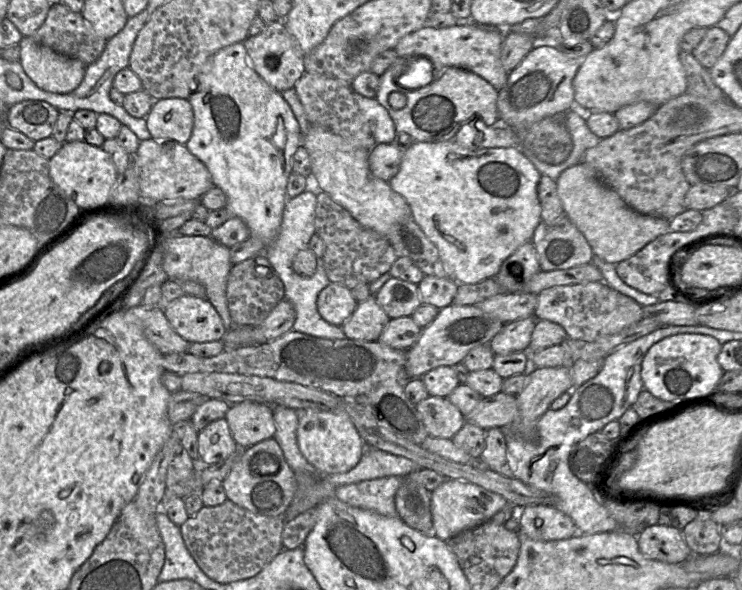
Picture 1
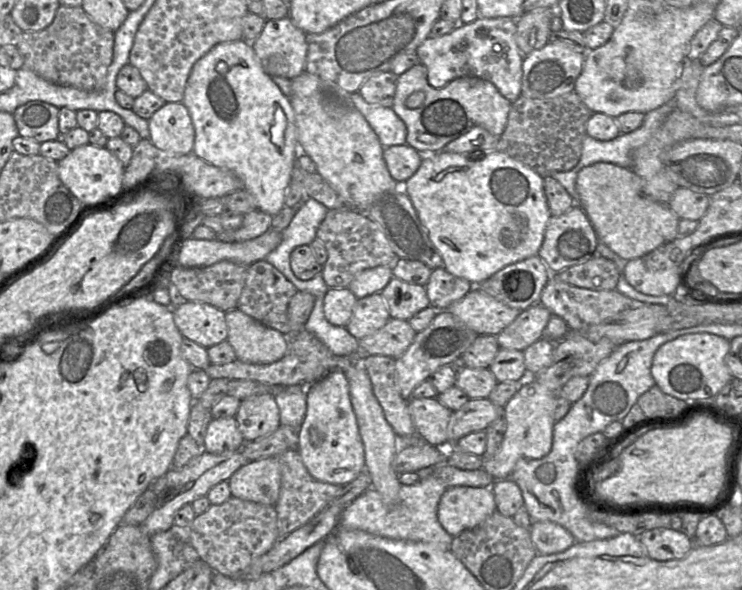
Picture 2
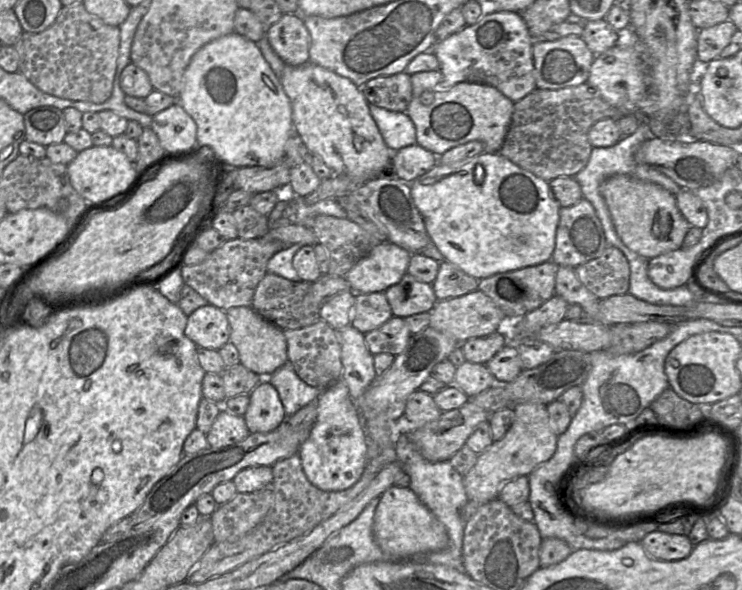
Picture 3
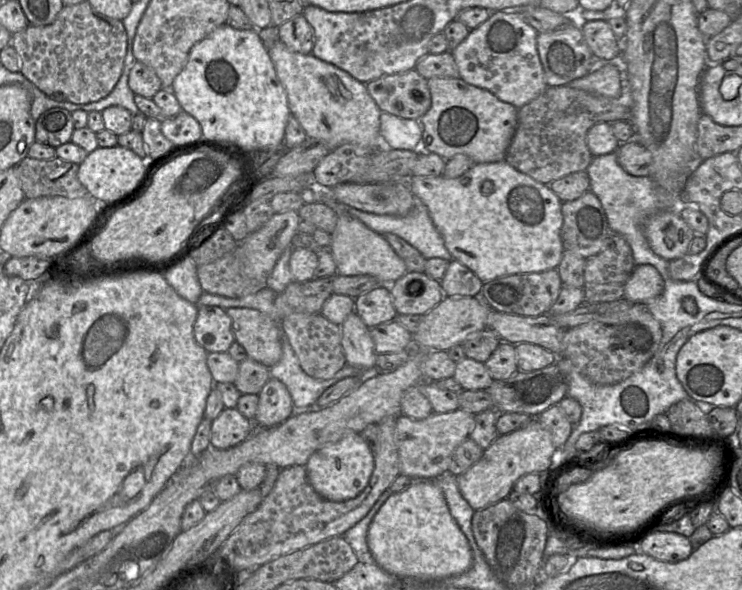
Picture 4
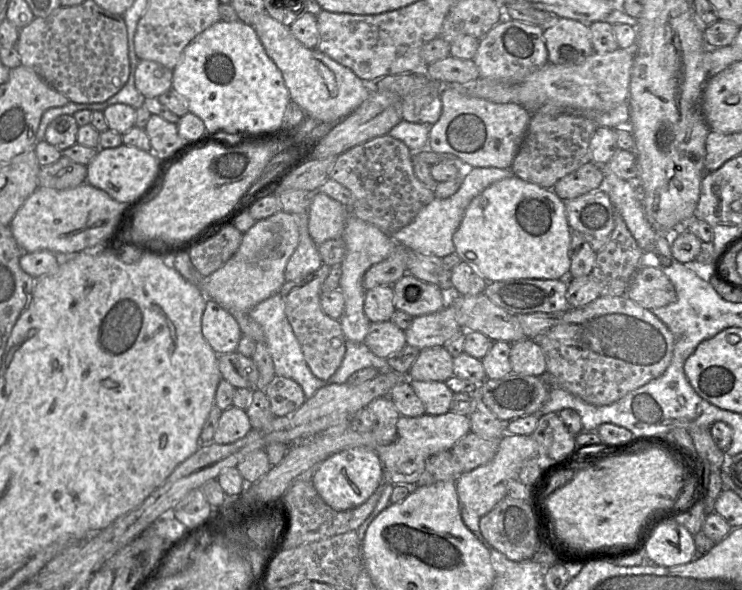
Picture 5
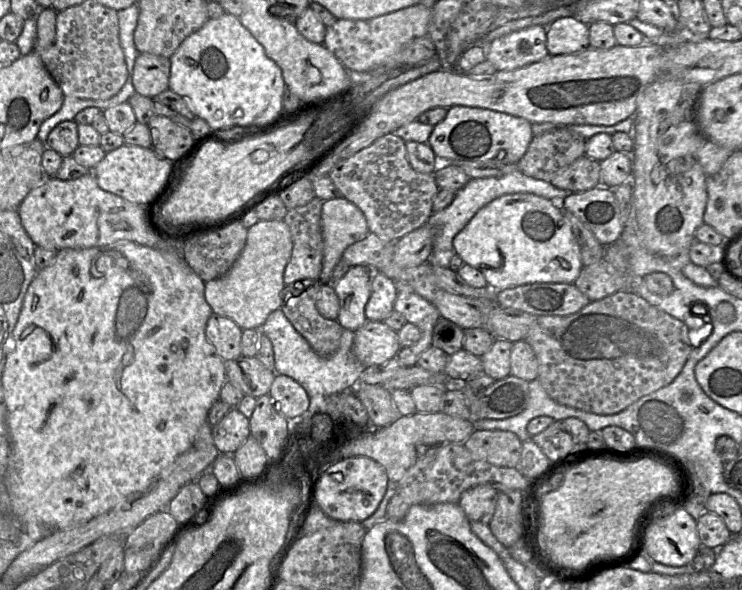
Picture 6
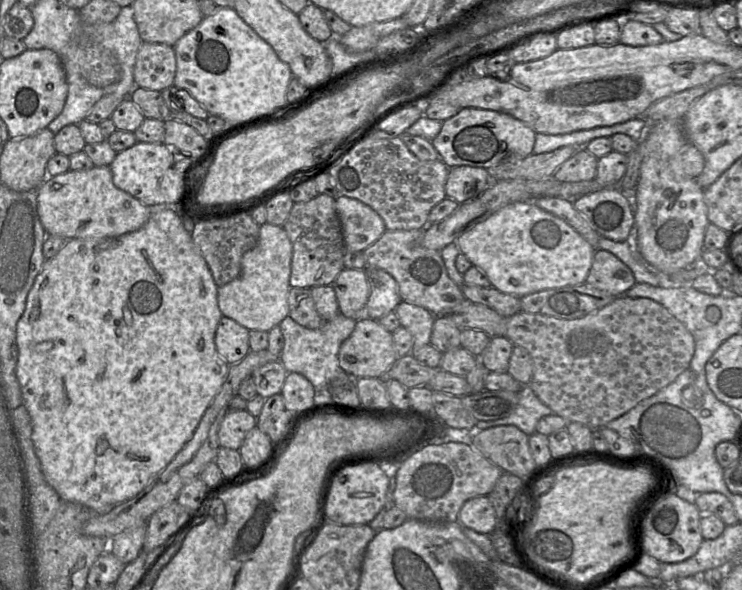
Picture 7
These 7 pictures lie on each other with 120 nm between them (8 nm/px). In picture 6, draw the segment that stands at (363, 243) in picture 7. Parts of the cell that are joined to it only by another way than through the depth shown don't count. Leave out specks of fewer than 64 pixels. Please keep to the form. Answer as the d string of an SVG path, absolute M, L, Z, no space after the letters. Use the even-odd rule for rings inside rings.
M345 199L325 200L321 211L321 233L324 243L321 284L331 283L334 267L347 247L363 240L369 233L363 212Z

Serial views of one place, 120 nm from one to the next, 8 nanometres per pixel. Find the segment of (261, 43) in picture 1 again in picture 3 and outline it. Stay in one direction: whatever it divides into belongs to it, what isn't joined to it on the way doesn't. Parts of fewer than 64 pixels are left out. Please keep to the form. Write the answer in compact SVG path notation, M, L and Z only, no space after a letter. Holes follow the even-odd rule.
M301 13L283 14L277 23L267 29L266 37L274 52L286 65L301 66L309 62L310 34Z

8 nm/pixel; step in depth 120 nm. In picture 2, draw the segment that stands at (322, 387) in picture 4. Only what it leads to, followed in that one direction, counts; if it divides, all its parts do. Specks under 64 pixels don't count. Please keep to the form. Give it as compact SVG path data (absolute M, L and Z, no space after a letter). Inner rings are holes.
M305 385L286 386L276 390L275 400L280 413L280 425L298 429L307 410Z

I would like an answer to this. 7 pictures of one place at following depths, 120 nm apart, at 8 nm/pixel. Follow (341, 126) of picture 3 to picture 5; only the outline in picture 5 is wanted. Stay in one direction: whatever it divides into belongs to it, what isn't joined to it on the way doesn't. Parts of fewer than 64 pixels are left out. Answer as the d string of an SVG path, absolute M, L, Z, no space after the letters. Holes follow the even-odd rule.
M265 11L252 25L267 53L281 71L290 99L306 113L324 125L334 125L349 116L371 94L371 85L360 79L348 67L320 52L308 49L292 34L289 27L276 21Z

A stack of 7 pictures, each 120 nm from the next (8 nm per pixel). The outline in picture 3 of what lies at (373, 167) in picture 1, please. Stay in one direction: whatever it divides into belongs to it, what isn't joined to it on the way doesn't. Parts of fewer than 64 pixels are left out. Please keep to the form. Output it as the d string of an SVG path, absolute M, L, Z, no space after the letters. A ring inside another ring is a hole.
M418 144L392 153L390 172L406 183L412 183L438 163L435 155Z

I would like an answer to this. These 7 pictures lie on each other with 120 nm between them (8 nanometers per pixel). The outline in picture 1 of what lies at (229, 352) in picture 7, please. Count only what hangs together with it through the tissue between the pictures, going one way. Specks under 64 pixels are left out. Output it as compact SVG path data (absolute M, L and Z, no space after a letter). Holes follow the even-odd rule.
M182 295L163 310L171 327L189 343L222 340L227 332L219 313L206 298Z

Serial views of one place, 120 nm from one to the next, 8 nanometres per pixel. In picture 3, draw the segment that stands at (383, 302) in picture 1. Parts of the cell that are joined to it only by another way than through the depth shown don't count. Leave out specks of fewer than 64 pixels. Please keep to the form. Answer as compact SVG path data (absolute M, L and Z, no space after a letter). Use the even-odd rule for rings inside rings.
M408 273L384 293L395 317L406 318L423 312L430 313L438 301L432 284L419 282Z

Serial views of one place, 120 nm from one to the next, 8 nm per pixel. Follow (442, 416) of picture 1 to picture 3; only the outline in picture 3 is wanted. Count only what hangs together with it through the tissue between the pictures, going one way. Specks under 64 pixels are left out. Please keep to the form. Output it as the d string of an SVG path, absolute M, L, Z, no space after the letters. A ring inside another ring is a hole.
M418 389L407 399L401 427L418 428L436 420L441 414L442 411L435 404L433 395Z

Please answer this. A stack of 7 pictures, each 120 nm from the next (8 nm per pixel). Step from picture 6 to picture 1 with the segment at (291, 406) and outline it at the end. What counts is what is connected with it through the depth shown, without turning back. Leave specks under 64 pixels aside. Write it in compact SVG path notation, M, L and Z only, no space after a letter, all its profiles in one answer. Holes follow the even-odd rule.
M254 401L232 404L225 415L233 439L240 448L246 448L266 439L273 438L276 432L273 406Z

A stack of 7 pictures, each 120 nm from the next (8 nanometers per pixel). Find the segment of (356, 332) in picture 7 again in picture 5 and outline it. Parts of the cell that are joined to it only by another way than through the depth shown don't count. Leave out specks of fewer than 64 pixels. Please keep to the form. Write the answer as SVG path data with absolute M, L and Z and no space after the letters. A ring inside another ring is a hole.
M390 320L370 323L363 343L373 354L384 359L399 352L407 344L405 331Z

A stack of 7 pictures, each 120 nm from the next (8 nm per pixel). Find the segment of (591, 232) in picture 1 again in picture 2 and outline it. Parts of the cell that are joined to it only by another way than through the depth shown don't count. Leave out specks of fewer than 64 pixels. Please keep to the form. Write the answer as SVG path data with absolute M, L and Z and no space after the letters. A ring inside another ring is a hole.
M597 162L583 167L577 174L576 192L578 204L588 216L598 240L625 260L639 258L657 247L678 237L678 216L666 204L646 197L642 192L642 180L632 169L612 163Z

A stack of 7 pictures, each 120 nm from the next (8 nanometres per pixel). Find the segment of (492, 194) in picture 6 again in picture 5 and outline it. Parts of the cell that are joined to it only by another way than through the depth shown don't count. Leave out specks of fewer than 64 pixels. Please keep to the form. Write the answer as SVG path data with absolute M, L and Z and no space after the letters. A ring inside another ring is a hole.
M473 167L466 169L463 172L461 185L455 194L444 199L435 197L428 205L420 210L410 224L390 235L391 238L397 244L403 245L407 249L418 251L426 255L434 255L443 258L455 253L452 237L459 227L465 210L472 199L491 184L512 176L514 176L514 174L510 168Z

